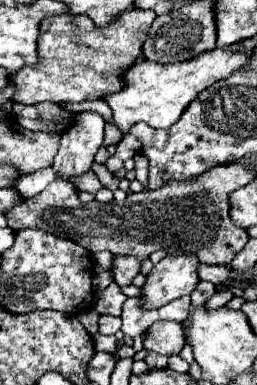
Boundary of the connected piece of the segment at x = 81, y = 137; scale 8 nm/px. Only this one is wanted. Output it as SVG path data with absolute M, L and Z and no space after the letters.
M82 112L76 118L76 126L60 138L58 154L52 162L52 170L58 178L80 178L92 170L94 156L104 142L104 118L96 112Z

